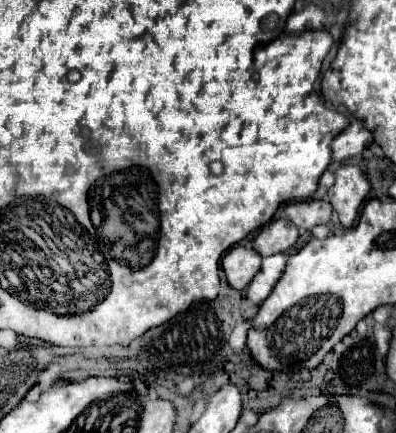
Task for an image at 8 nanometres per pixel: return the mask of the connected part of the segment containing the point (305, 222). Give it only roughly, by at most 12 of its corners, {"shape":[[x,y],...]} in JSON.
{"shape":[[301,200],[285,206],[285,216],[311,230],[331,220],[327,200]]}

